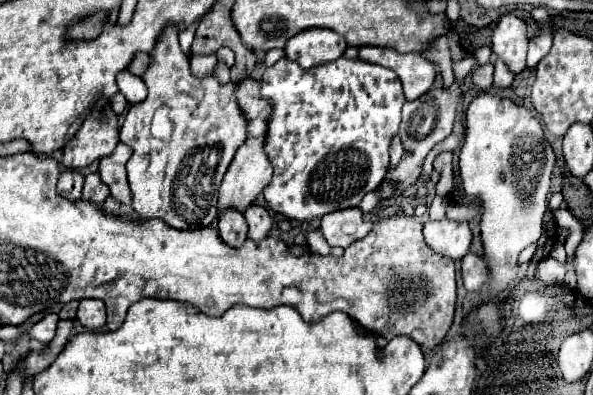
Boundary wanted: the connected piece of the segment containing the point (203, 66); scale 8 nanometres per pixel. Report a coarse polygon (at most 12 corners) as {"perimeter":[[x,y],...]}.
{"perimeter":[[214,54],[190,56],[194,78],[212,76],[218,64]]}

